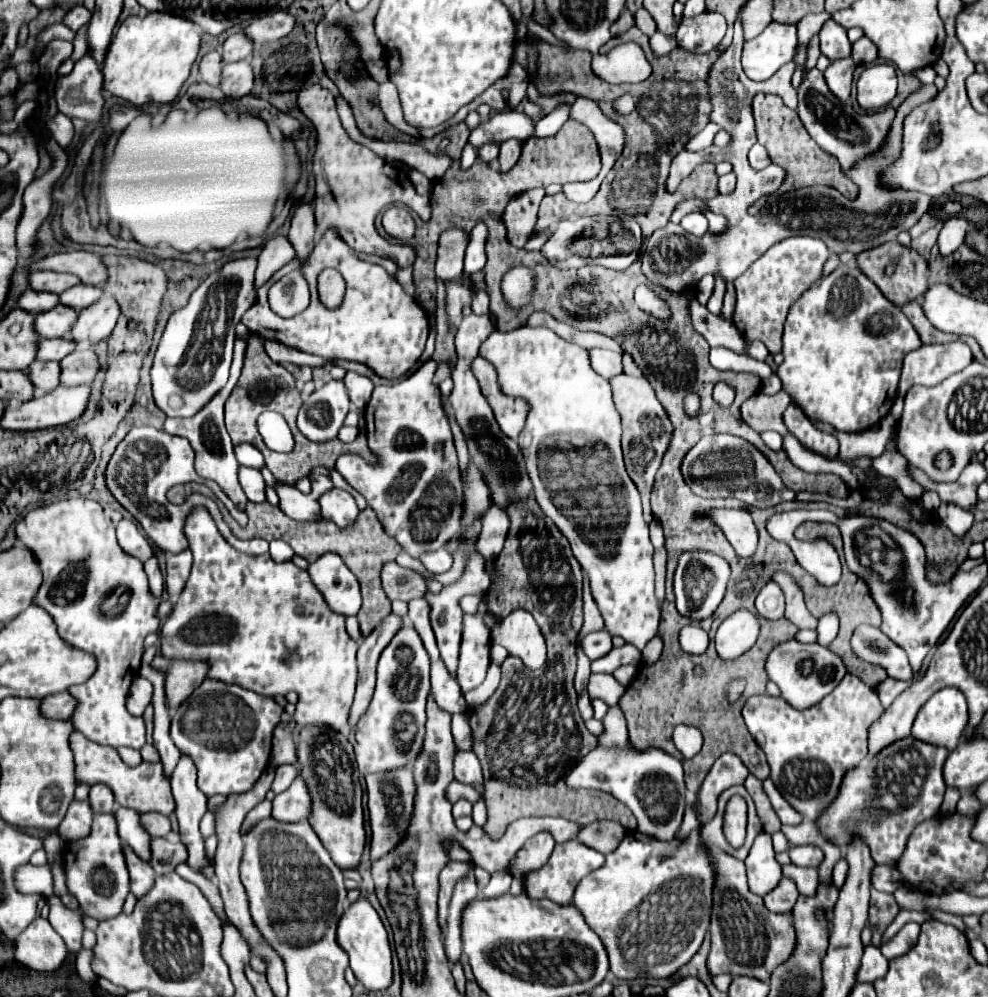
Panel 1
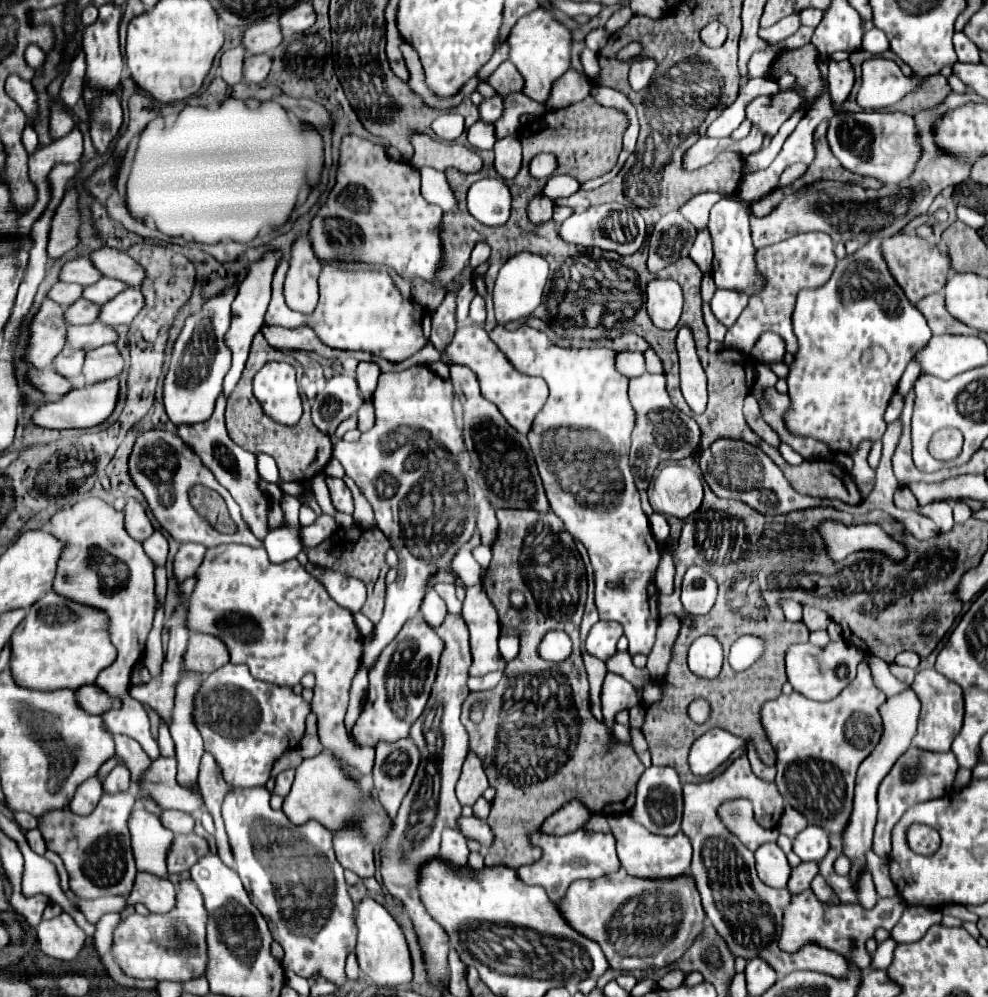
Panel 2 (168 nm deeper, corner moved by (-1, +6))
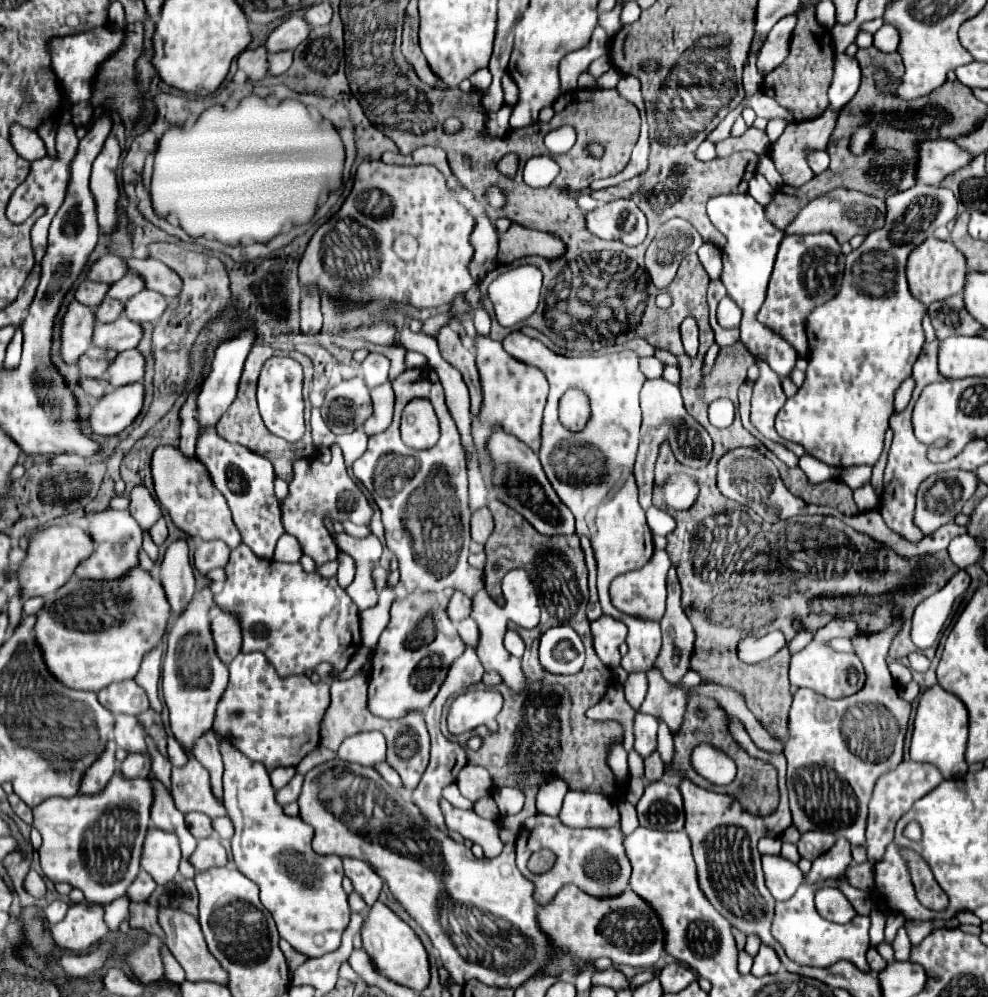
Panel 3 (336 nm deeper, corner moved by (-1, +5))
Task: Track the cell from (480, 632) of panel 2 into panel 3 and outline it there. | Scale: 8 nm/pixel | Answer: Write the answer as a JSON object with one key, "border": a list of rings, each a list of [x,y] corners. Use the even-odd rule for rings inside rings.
{"border":[[[480,590],[472,596],[472,610],[470,610],[470,618],[478,624],[478,630],[480,630],[480,638],[478,638],[478,658],[484,666],[486,672],[494,670],[498,672],[504,682],[508,686],[512,686],[514,690],[524,690],[524,674],[520,670],[520,660],[510,656],[502,644],[502,638],[504,638],[504,632],[506,632],[506,626],[508,626],[508,618],[504,614],[504,610],[500,606],[496,606],[496,602],[486,594],[486,590]]]}

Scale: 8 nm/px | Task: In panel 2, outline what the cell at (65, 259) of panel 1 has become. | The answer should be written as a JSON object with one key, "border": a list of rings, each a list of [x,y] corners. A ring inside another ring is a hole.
{"border":[[[102,247],[90,255],[90,261],[106,275],[120,279],[132,287],[142,287],[142,281],[146,279],[146,271],[124,251]]]}

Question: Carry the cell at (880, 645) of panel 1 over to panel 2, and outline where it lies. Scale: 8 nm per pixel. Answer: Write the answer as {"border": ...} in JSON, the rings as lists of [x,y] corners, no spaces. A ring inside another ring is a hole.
{"border":[[[904,651],[896,657],[896,663],[898,665],[904,665],[904,667],[910,667],[910,669],[918,669],[920,665],[920,655],[914,653],[914,651]]]}

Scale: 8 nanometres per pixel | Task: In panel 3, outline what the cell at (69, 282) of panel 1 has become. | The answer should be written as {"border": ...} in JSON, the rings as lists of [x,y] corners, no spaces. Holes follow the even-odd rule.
{"border":[[[102,256],[96,262],[90,264],[90,270],[86,274],[88,280],[92,282],[106,282],[106,284],[114,284],[118,278],[122,278],[126,274],[126,266],[122,266],[122,258],[118,256]]]}

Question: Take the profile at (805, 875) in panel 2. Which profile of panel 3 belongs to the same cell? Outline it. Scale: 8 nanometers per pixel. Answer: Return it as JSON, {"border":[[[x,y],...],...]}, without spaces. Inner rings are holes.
{"border":[[[840,838],[826,854],[818,856],[814,862],[812,862],[812,868],[810,872],[806,874],[806,884],[820,884],[828,878],[836,878],[840,874],[846,872],[846,868],[850,866],[852,862],[852,856],[850,856],[850,844]]]}

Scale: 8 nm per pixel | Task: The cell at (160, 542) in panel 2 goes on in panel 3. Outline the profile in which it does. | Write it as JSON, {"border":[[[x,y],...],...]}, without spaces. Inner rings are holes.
{"border":[[[160,518],[160,520],[150,528],[150,538],[152,538],[152,542],[154,542],[156,546],[162,546],[162,542],[166,540],[166,536],[168,536],[166,520],[164,520],[164,518]]]}

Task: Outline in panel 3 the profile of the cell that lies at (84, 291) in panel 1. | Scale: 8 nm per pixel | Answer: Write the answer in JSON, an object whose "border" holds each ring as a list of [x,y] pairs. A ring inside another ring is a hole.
{"border":[[[126,274],[124,278],[120,278],[118,282],[110,284],[106,298],[116,298],[116,300],[126,300],[134,294],[138,294],[140,290],[144,290],[144,282],[142,278],[138,278],[138,274]]]}

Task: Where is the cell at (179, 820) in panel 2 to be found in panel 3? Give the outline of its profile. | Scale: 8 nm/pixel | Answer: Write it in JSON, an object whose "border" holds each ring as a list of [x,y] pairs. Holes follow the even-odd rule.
{"border":[[[190,812],[190,814],[186,814],[186,822],[188,822],[190,834],[192,834],[196,840],[208,838],[208,836],[214,834],[214,830],[212,830],[212,820],[210,820],[206,814]]]}

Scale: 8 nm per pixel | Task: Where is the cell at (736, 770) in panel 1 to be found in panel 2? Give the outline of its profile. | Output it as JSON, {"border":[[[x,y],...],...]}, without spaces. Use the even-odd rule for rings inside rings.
{"border":[[[746,755],[736,759],[720,777],[698,783],[684,785],[684,819],[682,831],[688,835],[694,855],[692,855],[692,871],[694,883],[698,885],[698,893],[702,897],[704,911],[716,931],[726,939],[732,953],[736,957],[752,959],[754,955],[768,961],[778,975],[786,975],[792,971],[818,971],[832,977],[846,977],[850,965],[848,961],[824,947],[806,945],[798,953],[784,953],[778,949],[778,935],[782,931],[782,911],[790,903],[788,889],[772,889],[764,885],[754,867],[754,853],[746,849],[738,837],[734,837],[720,821],[718,807],[726,801],[734,799],[750,799],[754,805],[754,817],[762,823],[778,823],[784,815],[784,801],[778,793],[776,785],[756,777],[750,769],[750,761]]]}

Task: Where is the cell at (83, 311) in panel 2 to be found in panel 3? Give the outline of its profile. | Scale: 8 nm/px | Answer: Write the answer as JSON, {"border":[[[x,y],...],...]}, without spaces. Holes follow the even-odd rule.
{"border":[[[104,298],[102,304],[94,310],[96,322],[112,322],[122,314],[122,302],[112,300],[112,298]]]}

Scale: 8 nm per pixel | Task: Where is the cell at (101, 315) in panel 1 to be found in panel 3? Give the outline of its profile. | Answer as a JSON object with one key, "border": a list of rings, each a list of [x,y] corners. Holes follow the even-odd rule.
{"border":[[[142,290],[124,302],[124,316],[132,322],[154,322],[166,310],[166,298],[152,290]]]}

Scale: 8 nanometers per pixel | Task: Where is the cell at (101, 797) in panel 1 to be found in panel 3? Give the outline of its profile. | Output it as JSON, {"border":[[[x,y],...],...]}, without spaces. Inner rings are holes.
{"border":[[[128,754],[128,758],[120,764],[120,774],[124,778],[146,778],[146,766],[150,770],[150,758],[146,764],[146,754]]]}

